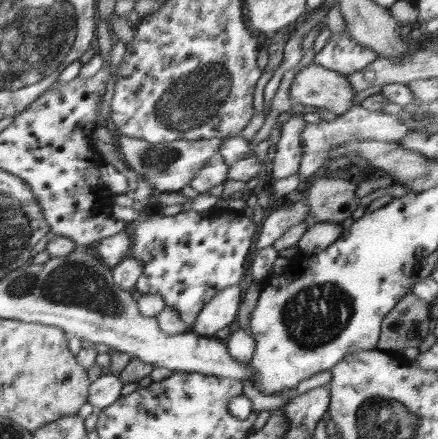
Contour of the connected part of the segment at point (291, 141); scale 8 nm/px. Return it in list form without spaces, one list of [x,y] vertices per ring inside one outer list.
[[[294,114],[282,125],[281,136],[276,143],[274,160],[269,168],[270,181],[285,179],[297,171],[302,171],[302,131],[307,122],[299,114]]]

